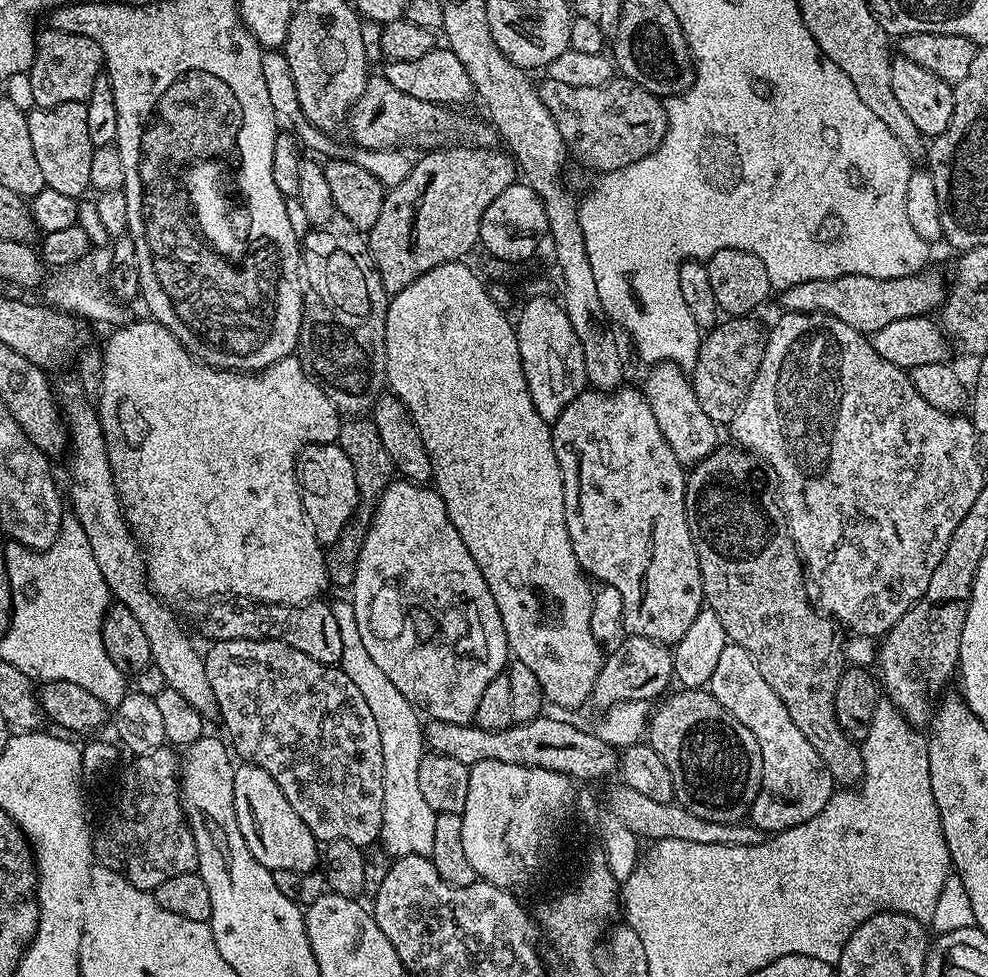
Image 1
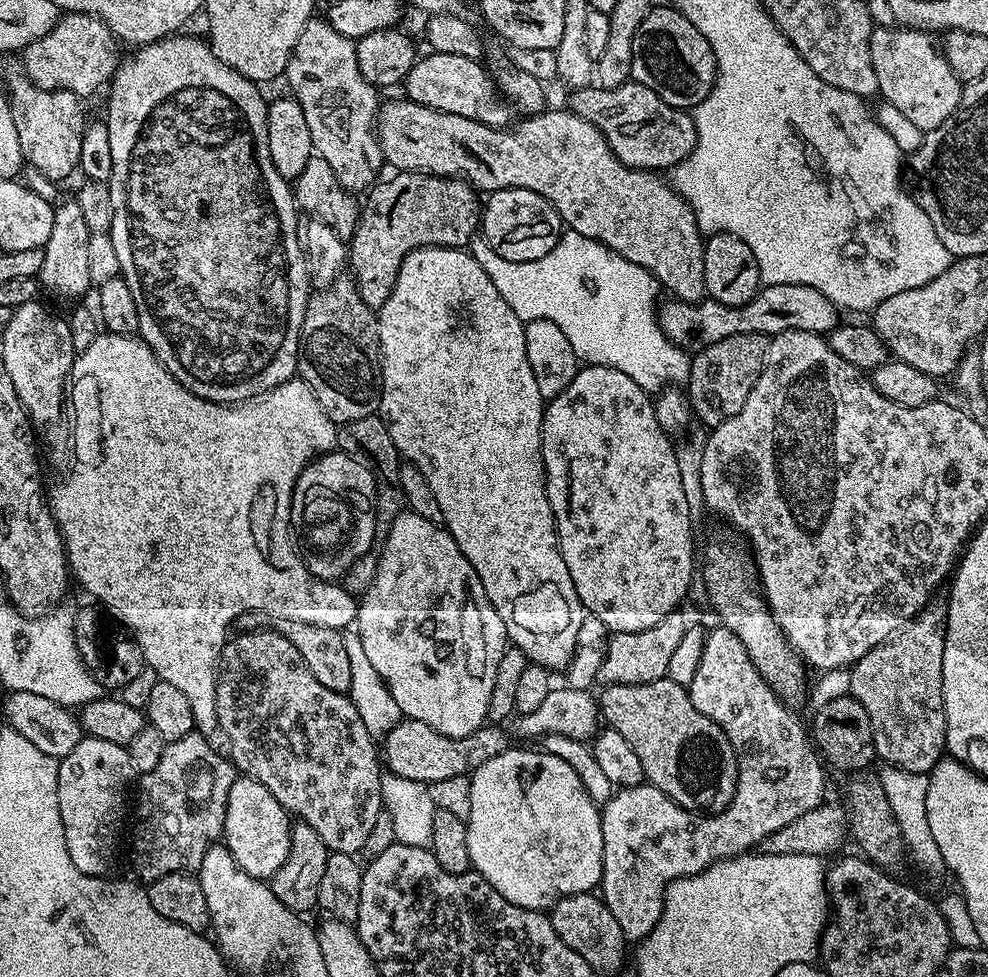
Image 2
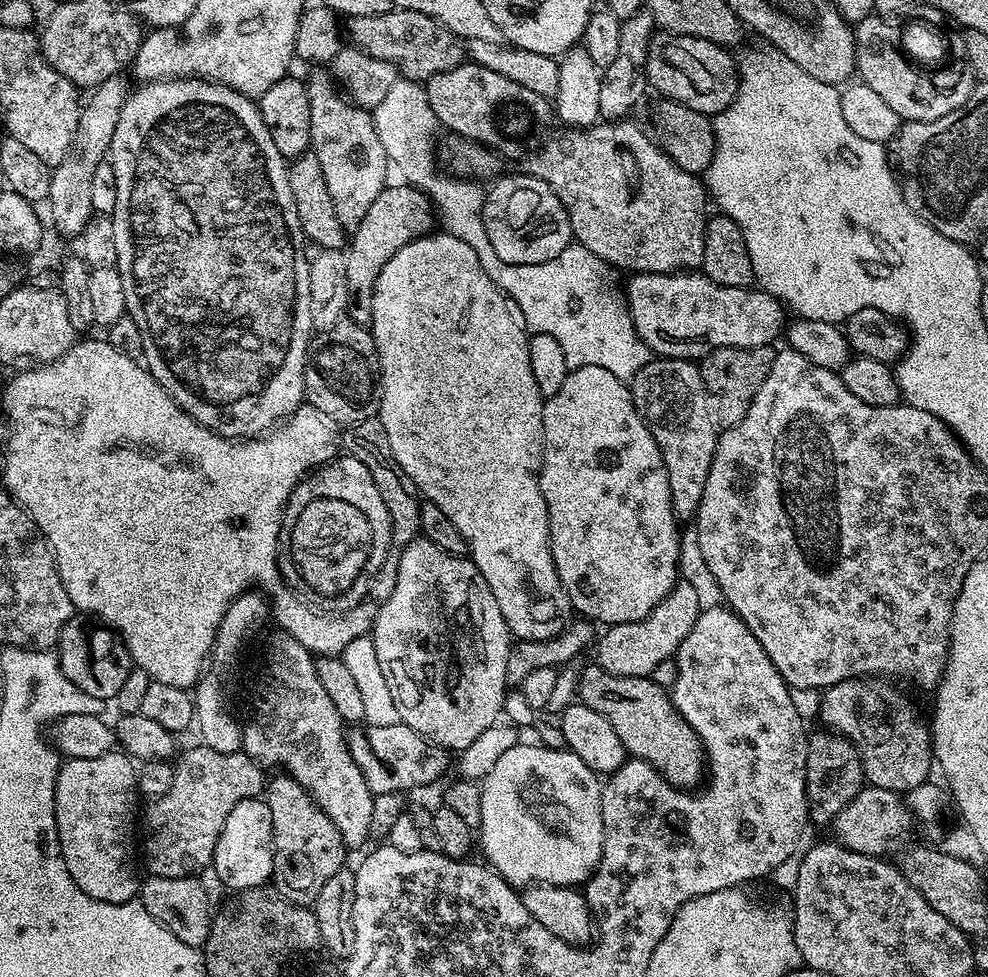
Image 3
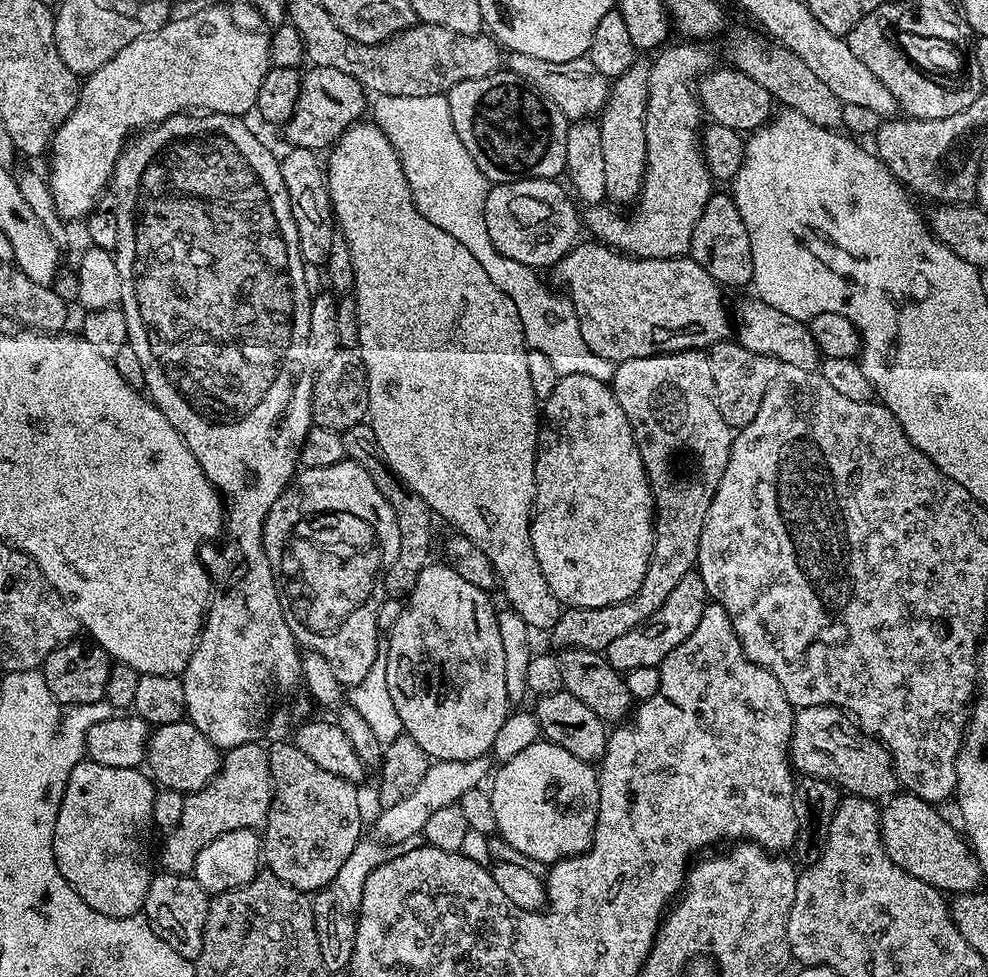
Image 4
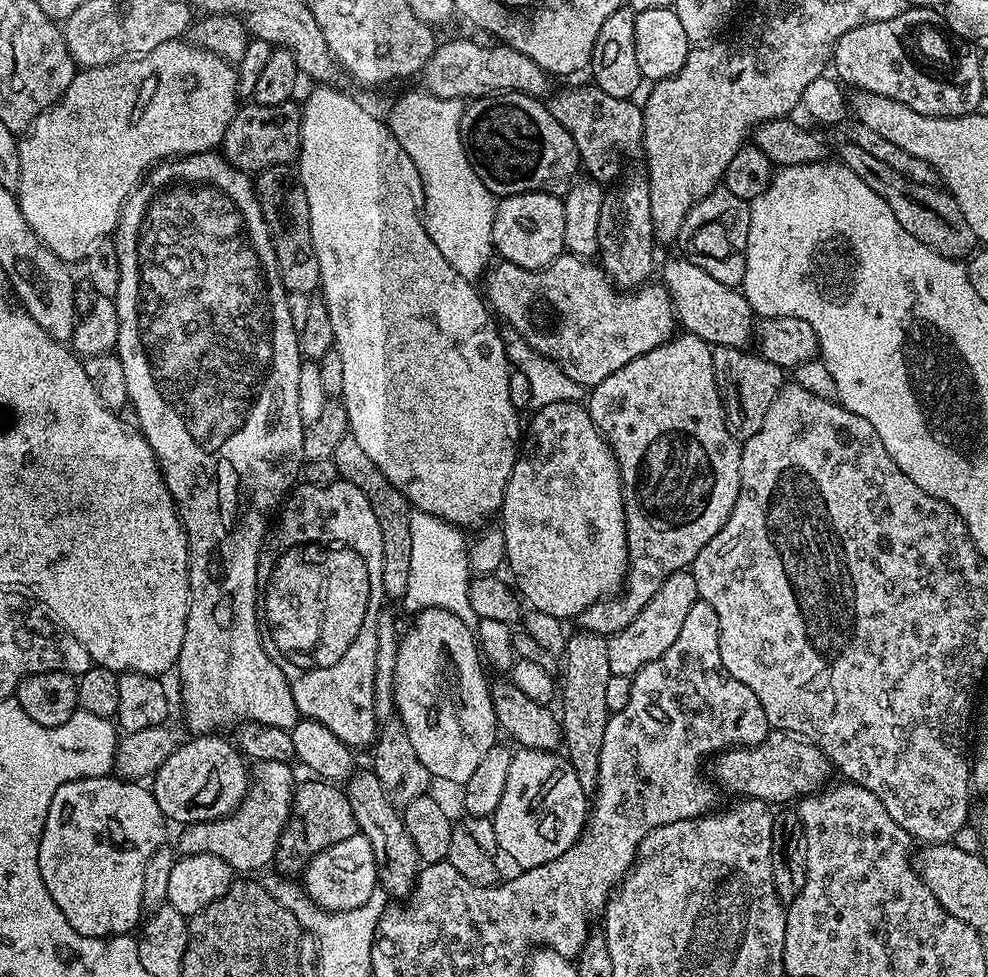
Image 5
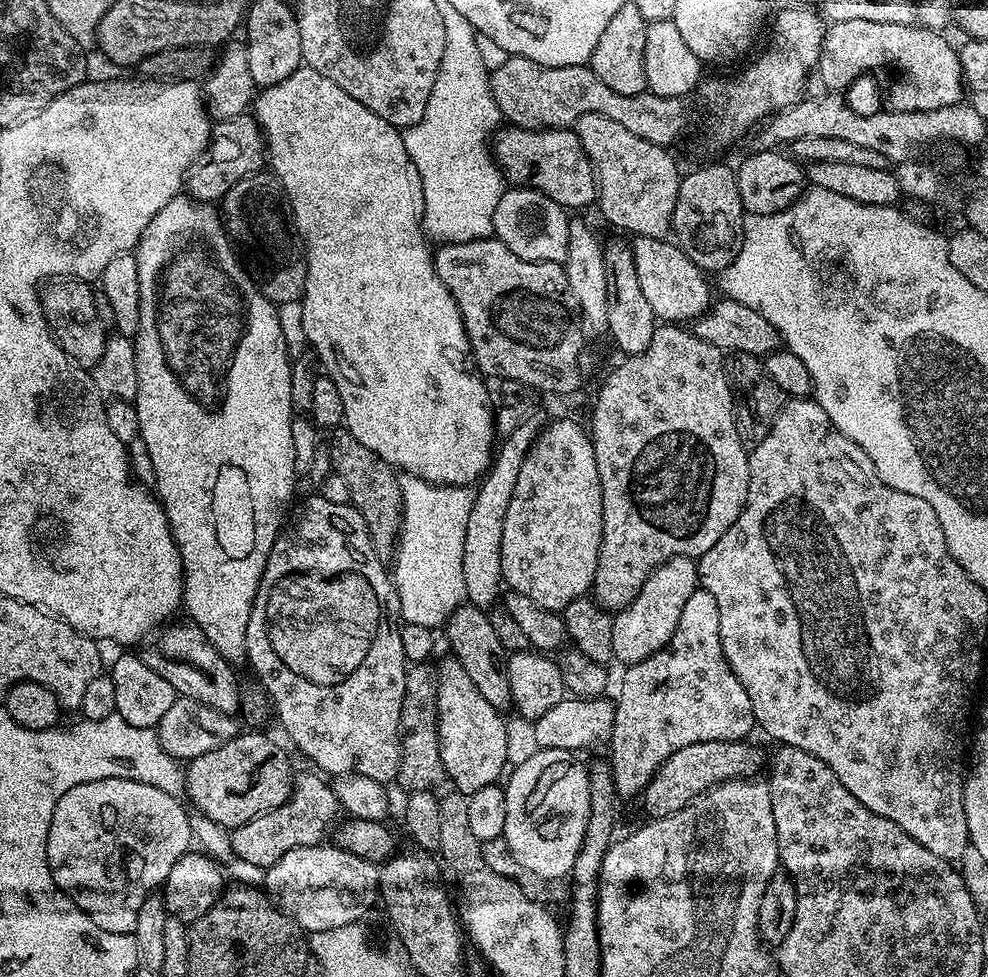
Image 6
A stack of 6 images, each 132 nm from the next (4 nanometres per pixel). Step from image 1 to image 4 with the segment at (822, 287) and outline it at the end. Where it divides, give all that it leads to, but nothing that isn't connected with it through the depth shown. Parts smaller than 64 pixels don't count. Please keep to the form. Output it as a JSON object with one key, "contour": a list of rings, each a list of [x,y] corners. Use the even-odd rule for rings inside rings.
{"contour":[[[588,238],[588,241],[577,243],[572,251],[560,259],[559,264],[555,265],[554,273],[565,284],[566,295],[571,300],[572,305],[576,307],[576,316],[580,320],[580,333],[586,342],[586,346],[594,355],[602,357],[604,360],[619,362],[629,360],[630,358],[642,358],[643,356],[659,356],[665,352],[691,352],[693,350],[708,350],[713,344],[718,344],[729,339],[733,331],[734,324],[730,319],[730,308],[724,305],[725,293],[722,286],[713,276],[708,273],[698,262],[688,256],[679,256],[678,258],[646,258],[638,260],[635,256],[626,256],[606,244],[597,242],[595,239]]]}

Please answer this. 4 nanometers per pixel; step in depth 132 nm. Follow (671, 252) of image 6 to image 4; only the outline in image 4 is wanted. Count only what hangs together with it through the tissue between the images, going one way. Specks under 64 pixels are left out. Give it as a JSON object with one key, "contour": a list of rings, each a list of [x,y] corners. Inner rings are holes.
{"contour":[[[759,298],[744,300],[740,309],[734,312],[734,336],[743,346],[754,350],[754,354],[766,354],[779,360],[781,364],[798,366],[798,370],[817,371],[822,364],[822,353],[814,342],[812,329],[805,321],[790,318],[790,314],[782,314],[782,310],[774,310]]]}

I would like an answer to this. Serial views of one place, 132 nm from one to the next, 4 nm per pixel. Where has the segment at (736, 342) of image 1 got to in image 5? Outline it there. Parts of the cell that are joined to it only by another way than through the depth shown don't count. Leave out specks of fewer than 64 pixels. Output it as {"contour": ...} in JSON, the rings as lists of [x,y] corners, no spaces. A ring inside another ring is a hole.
{"contour":[[[721,344],[713,347],[712,365],[716,371],[716,385],[720,387],[724,410],[731,424],[732,437],[741,442],[754,438],[754,434],[762,430],[762,422],[766,422],[766,410],[770,410],[770,402],[778,398],[786,383],[785,369],[755,351]]]}

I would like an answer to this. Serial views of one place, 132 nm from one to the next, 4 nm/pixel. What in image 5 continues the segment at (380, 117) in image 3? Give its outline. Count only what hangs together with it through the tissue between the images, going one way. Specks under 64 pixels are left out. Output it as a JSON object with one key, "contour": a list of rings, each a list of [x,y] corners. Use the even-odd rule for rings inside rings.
{"contour":[[[426,90],[419,91],[406,93],[389,110],[386,123],[394,138],[398,138],[402,150],[410,154],[410,162],[414,162],[420,175],[424,187],[424,229],[430,234],[434,246],[442,250],[446,262],[450,262],[458,274],[472,278],[475,272],[483,273],[493,263],[492,227],[498,200],[468,161],[460,137],[463,103],[443,99]]]}

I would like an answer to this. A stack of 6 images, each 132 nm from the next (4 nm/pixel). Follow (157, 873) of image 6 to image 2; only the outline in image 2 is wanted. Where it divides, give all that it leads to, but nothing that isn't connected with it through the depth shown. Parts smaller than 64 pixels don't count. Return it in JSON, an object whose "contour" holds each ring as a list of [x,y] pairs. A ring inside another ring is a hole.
{"contour":[[[85,735],[70,750],[70,754],[59,757],[58,770],[58,810],[62,814],[62,826],[66,838],[66,850],[70,850],[70,862],[82,870],[82,874],[90,874],[101,878],[116,864],[116,847],[120,844],[120,831],[124,828],[124,815],[130,812],[130,788],[128,783],[134,780],[132,763],[127,747],[114,742],[106,742],[106,738],[94,738]]]}

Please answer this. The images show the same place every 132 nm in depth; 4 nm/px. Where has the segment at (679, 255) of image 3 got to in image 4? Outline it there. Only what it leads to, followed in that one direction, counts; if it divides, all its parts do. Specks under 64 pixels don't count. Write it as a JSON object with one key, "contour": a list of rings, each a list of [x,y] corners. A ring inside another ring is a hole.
{"contour":[[[680,42],[684,44],[669,43],[663,50],[657,51],[656,64],[651,65],[652,73],[650,74],[650,86],[648,87],[648,113],[646,114],[646,138],[648,139],[648,169],[644,171],[644,184],[640,188],[638,203],[631,209],[632,212],[628,216],[628,220],[623,216],[623,211],[617,210],[615,207],[607,206],[592,206],[587,209],[588,213],[583,213],[582,224],[585,229],[588,228],[593,237],[599,243],[606,244],[610,248],[616,249],[618,252],[624,253],[626,256],[635,256],[638,260],[646,258],[678,258],[679,256],[688,256],[692,250],[692,235],[694,234],[694,226],[698,226],[698,218],[702,218],[702,210],[706,210],[706,202],[714,195],[714,181],[712,175],[708,173],[708,163],[704,161],[704,153],[701,145],[698,143],[698,133],[701,131],[702,123],[700,124],[700,116],[702,120],[702,109],[694,91],[694,85],[697,83],[698,77],[706,72],[711,72],[714,67],[712,61],[712,52],[708,49],[709,45],[704,42]]]}

